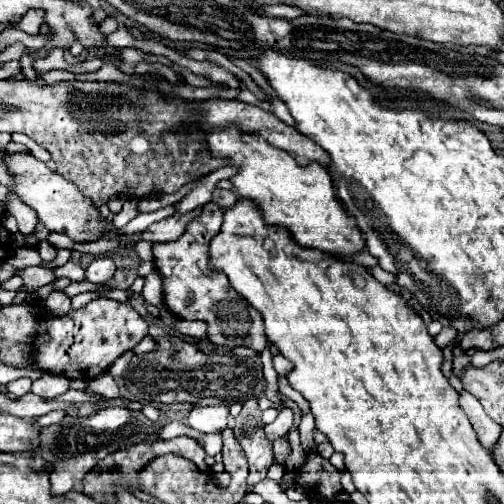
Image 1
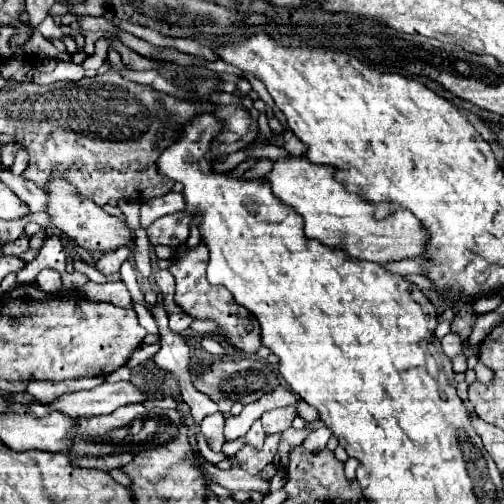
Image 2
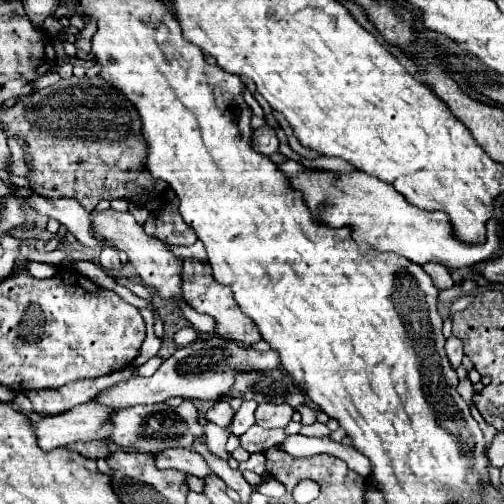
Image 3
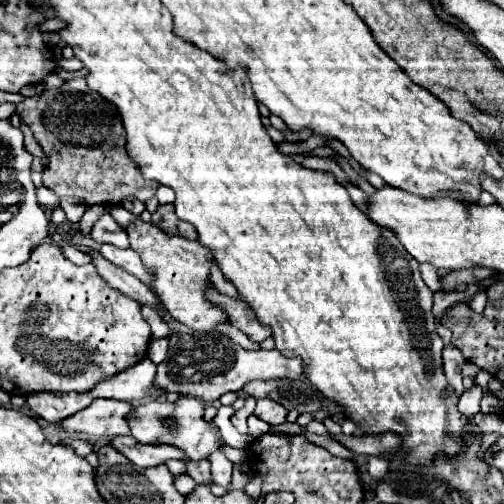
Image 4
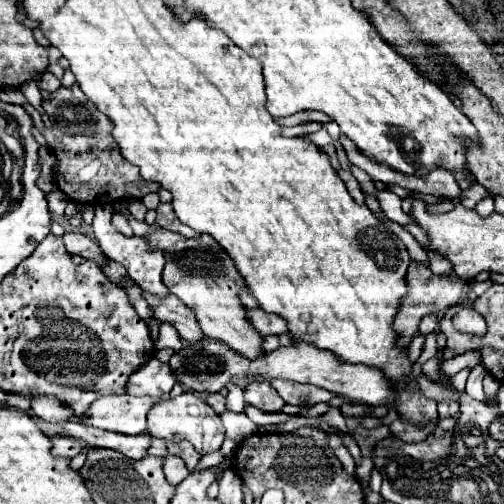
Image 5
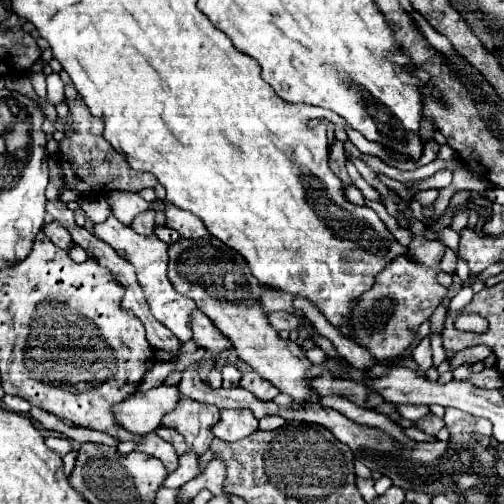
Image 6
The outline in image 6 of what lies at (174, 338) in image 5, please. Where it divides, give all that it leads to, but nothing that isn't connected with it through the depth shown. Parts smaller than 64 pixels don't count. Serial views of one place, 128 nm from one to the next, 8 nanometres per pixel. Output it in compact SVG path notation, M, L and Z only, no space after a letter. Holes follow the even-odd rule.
M110 216L106 222L100 222L100 224L94 224L94 234L104 240L106 244L110 244L118 256L126 258L134 268L136 268L136 276L138 276L138 284L142 286L144 290L144 296L146 296L146 302L152 310L152 316L164 324L180 342L188 342L192 338L192 326L190 326L190 320L192 320L192 312L196 310L196 304L178 294L172 286L172 282L168 280L168 244L162 242L160 238L156 236L140 236L136 234L130 226L122 224L120 220L116 220L114 216Z

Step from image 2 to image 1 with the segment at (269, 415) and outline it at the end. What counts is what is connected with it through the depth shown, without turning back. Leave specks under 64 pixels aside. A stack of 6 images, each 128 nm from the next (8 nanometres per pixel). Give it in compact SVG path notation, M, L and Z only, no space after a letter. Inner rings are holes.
M282 408L280 414L278 414L278 418L274 422L270 422L270 424L264 426L268 440L276 440L276 438L286 436L290 432L292 424L294 424L294 412L290 408Z

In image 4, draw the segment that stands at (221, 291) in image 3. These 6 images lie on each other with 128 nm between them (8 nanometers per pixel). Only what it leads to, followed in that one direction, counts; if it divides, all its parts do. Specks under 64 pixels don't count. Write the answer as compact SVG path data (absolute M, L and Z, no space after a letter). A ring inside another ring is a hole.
M212 288L212 300L216 300L216 304L220 304L224 308L224 312L228 312L228 318L232 320L232 326L236 326L244 334L248 334L254 342L262 342L272 334L268 326L258 322L254 310L244 300L228 298L228 296L220 294L216 288Z

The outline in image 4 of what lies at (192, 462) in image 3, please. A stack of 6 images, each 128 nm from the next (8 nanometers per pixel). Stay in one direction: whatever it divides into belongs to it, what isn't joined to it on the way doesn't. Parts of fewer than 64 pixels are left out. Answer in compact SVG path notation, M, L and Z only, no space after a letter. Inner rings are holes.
M116 436L110 440L110 446L122 452L132 464L140 468L164 464L168 458L176 458L176 460L186 458L184 452L180 452L178 448L172 448L168 444L142 444L136 442L132 436Z

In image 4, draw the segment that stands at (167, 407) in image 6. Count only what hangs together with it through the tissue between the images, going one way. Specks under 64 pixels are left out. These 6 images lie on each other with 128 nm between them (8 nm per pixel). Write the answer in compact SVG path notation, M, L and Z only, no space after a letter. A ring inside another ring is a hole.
M96 398L92 404L72 416L68 416L62 426L68 432L84 432L100 438L124 436L130 434L130 426L126 414L130 414L134 406L130 402Z

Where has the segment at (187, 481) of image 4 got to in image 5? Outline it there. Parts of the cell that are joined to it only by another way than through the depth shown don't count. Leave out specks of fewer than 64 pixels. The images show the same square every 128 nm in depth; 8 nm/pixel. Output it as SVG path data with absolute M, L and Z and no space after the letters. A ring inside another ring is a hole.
M168 454L168 456L164 456L162 460L164 460L166 480L168 480L172 486L180 484L180 480L184 480L184 476L188 476L188 474L190 474L182 458L178 458L178 456L174 456L174 454Z

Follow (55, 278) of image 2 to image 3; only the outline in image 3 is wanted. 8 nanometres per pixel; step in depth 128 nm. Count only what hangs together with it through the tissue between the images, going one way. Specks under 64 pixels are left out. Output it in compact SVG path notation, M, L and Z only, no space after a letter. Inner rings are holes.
M28 262L26 270L34 276L34 278L50 278L54 276L56 270L52 270L50 264L40 264L40 262Z

